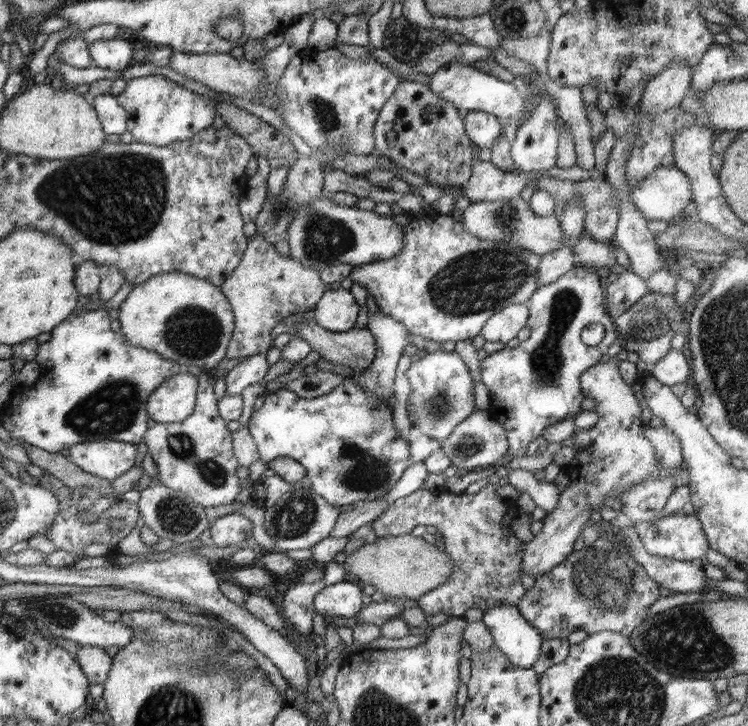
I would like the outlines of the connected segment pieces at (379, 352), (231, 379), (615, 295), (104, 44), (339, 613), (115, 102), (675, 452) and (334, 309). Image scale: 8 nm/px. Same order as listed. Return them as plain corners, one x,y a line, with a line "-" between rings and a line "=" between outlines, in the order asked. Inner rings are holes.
381,310
378,315
369,317
366,329
374,335
377,349
372,364
356,376
357,384
365,388
365,392
391,404
397,364
404,347
410,344
410,332
401,322
=
258,353
254,356
248,356
234,366
232,370
225,373
224,380
226,383
225,394
243,394
243,390
259,383
266,376
270,364
266,360
266,355
=
630,270
624,271
618,276
618,279
608,283
608,288
606,288
609,312
615,318
619,317
649,291
643,278
638,277
=
114,38
112,40
98,40
88,46
88,51
95,66
122,72
131,66
133,45
131,42
=
340,581
323,588
314,598
314,611
336,620
351,620
362,610
364,591
356,583
=
111,94
96,96
93,107
104,126
104,131
110,134
122,134
128,130
128,114
120,101
=
648,421
646,423
646,430
644,430
644,436
654,442
656,461
664,469
674,469
674,467
678,467
683,471
684,460
680,441
668,427
651,427
=
329,287
324,298
313,310
314,320
326,330
332,332
348,332
356,324
360,305
350,290
342,287

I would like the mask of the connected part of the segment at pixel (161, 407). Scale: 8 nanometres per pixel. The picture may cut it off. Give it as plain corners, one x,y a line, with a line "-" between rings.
186,371
171,376
149,396
149,418
164,424
188,419
196,408
199,386
198,377

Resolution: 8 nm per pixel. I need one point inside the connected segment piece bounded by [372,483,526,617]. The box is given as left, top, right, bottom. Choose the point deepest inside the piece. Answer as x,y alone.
476,528

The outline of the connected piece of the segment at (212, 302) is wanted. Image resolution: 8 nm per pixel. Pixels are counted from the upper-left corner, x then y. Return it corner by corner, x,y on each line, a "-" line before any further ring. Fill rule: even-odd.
169,272
153,276
145,283
135,285
119,306
118,322
121,324
121,333
132,345
152,349
161,353
163,357
177,361
178,364
199,366
208,372
224,360
228,354
229,340
236,328
236,317
228,297
218,285
210,281
190,276
189,273

